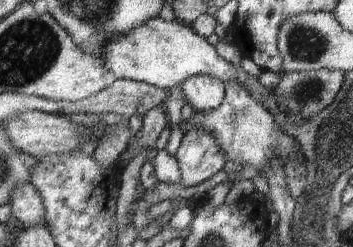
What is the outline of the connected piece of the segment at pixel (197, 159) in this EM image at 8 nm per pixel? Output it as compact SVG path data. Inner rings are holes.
M200 128L184 133L174 156L180 166L182 186L201 184L222 171L228 162L214 136Z

